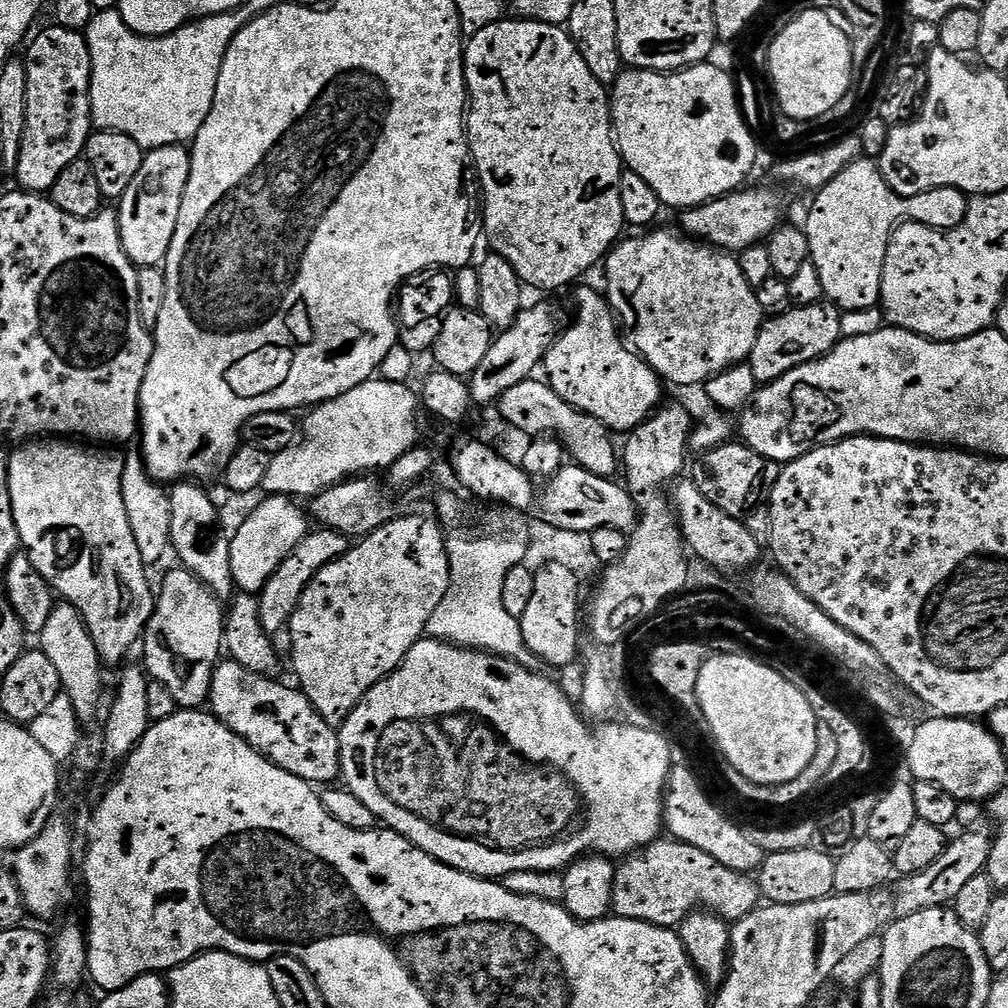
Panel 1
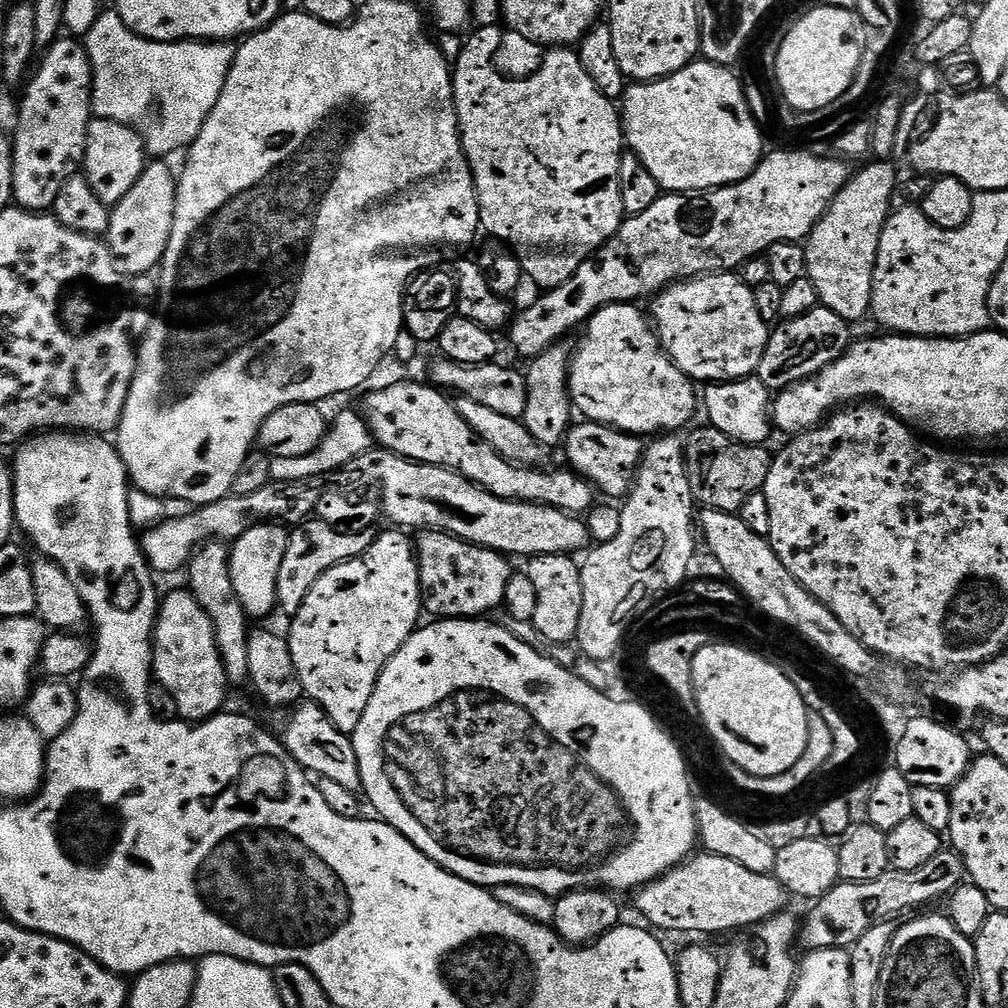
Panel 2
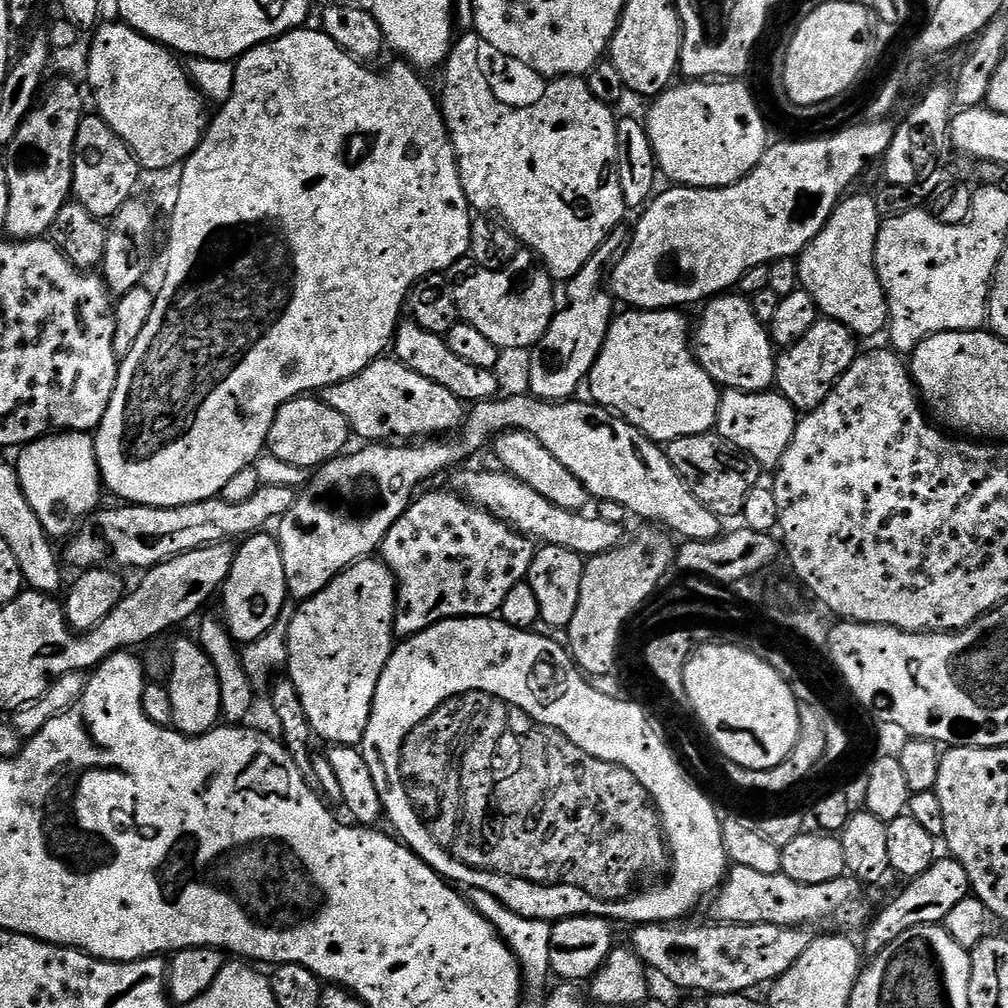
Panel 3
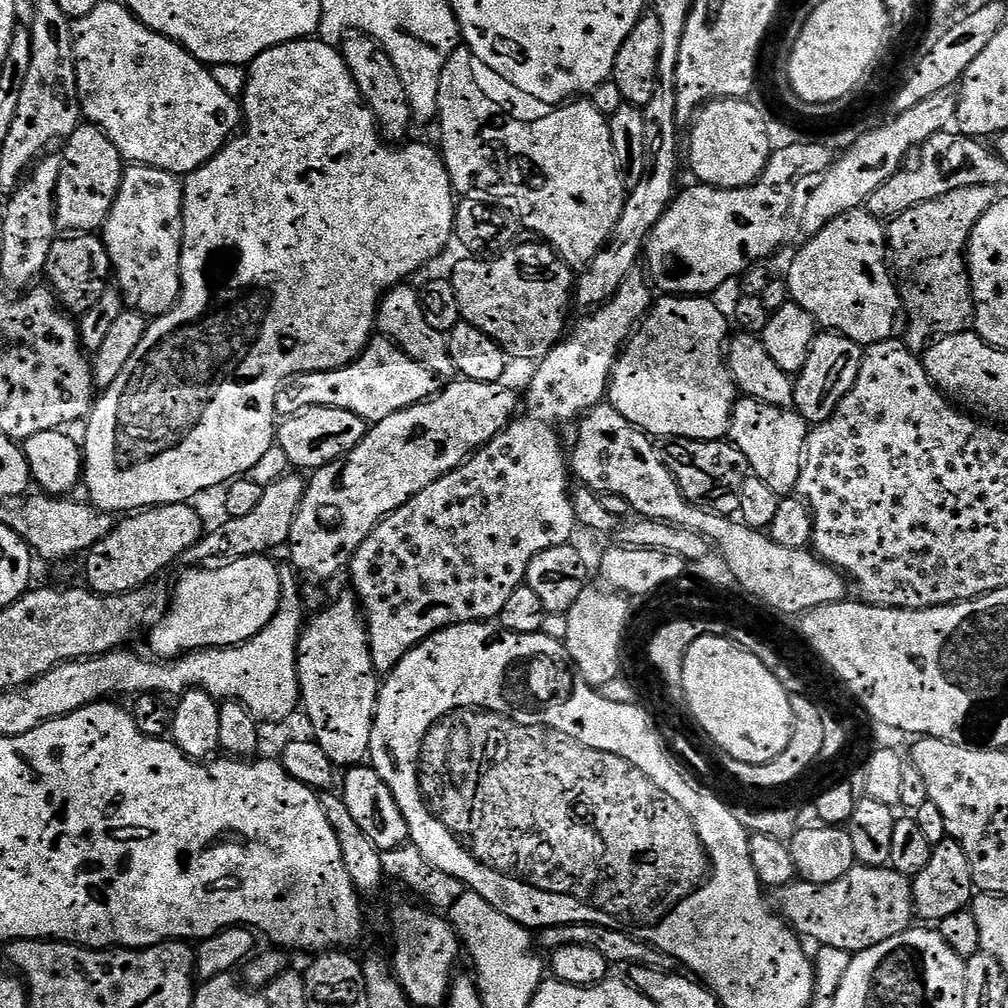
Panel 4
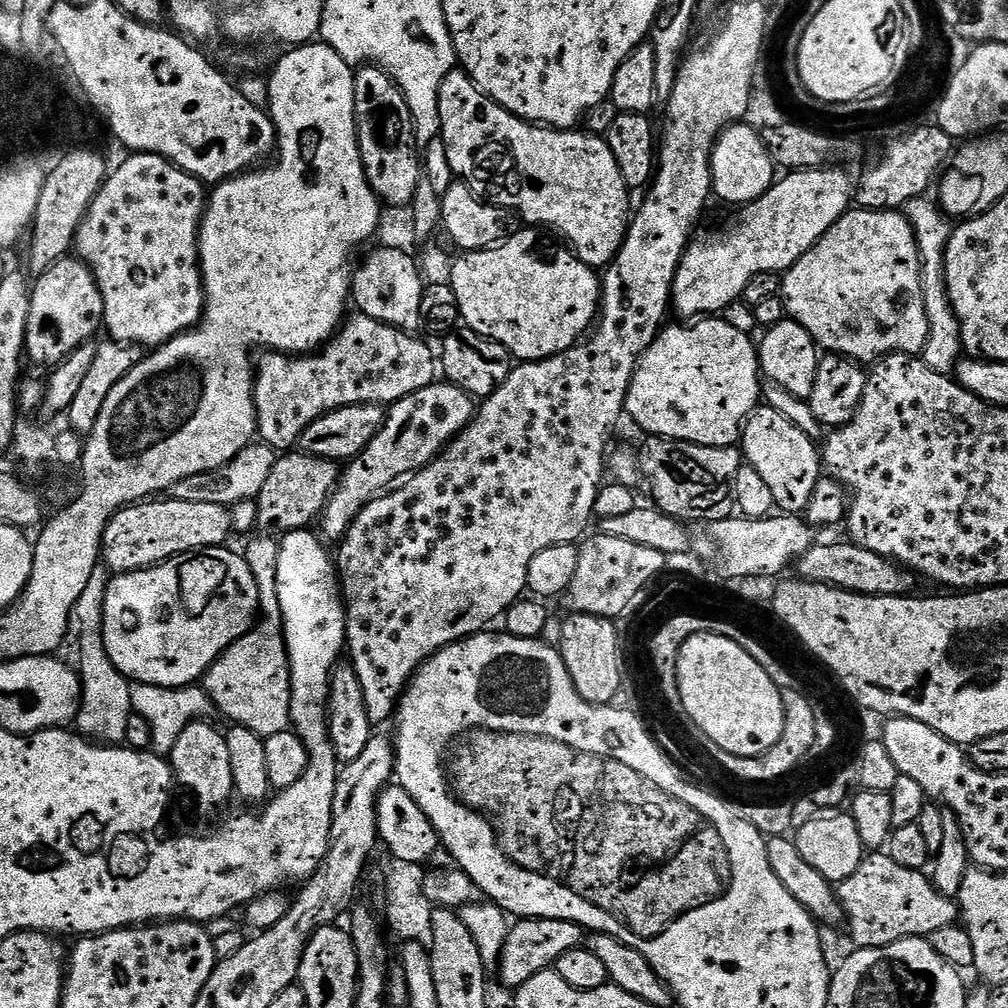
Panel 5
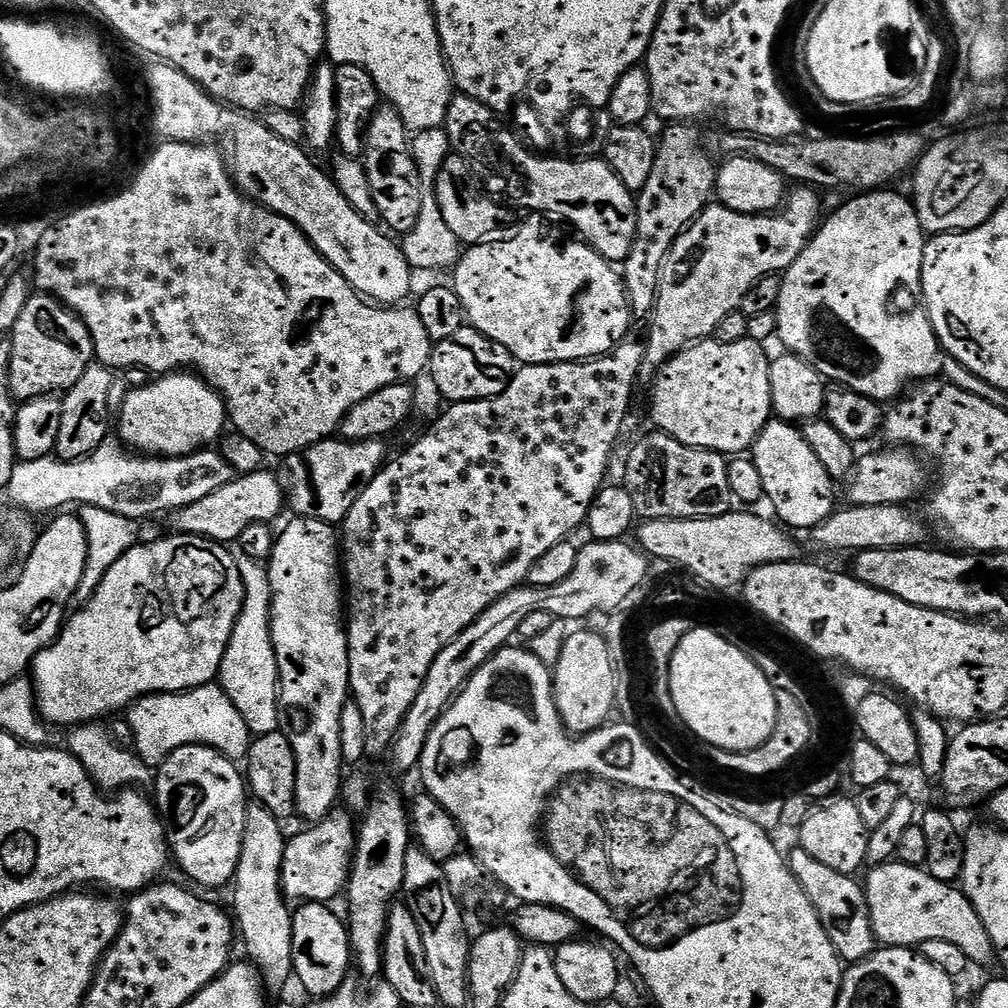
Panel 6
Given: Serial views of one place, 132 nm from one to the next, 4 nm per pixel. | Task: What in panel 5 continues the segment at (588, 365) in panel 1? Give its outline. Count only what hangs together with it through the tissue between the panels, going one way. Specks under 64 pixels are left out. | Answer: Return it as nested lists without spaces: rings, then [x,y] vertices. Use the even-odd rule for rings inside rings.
[[[700,318],[695,322],[689,323],[688,328],[665,327],[658,335],[656,341],[642,354],[640,364],[634,370],[634,378],[630,382],[628,397],[624,403],[627,415],[632,415],[632,420],[641,428],[648,432],[649,437],[664,436],[668,440],[685,440],[691,444],[701,444],[702,446],[714,446],[715,448],[731,448],[741,439],[742,429],[749,416],[756,411],[762,400],[762,373],[760,370],[760,357],[757,345],[753,337],[742,330],[734,330],[723,318]]]

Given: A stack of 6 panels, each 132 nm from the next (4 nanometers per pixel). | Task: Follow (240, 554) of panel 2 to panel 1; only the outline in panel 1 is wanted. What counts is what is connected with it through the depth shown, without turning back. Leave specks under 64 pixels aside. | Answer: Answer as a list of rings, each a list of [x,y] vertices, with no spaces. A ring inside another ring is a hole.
[[[269,495],[240,525],[230,539],[230,570],[234,570],[234,582],[241,592],[259,594],[268,579],[282,566],[282,562],[296,549],[298,542],[310,531],[310,520],[299,508],[295,499]]]

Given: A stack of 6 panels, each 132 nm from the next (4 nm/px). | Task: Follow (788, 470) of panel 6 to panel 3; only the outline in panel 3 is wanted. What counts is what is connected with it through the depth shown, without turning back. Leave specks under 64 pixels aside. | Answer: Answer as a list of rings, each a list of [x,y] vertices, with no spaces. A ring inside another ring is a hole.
[[[729,388],[720,393],[720,416],[716,420],[715,431],[746,454],[750,454],[750,458],[760,463],[761,469],[779,468],[796,434],[797,423],[798,409],[781,396],[779,391],[743,392],[737,388]]]

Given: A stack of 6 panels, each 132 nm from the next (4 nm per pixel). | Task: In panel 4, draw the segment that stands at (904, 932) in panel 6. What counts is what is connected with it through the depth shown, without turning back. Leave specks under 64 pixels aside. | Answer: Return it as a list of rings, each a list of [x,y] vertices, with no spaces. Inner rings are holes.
[[[857,864],[838,882],[809,884],[793,882],[779,889],[779,915],[787,920],[801,937],[817,940],[817,945],[846,950],[853,954],[870,950],[886,938],[894,938],[908,931],[914,924],[912,880],[895,872],[890,866],[867,868]]]

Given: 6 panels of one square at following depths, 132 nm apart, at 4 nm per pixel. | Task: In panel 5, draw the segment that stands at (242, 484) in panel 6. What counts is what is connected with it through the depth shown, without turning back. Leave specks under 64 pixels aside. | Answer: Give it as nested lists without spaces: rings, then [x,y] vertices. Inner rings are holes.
[[[156,498],[151,502],[130,504],[108,519],[102,560],[109,573],[136,572],[140,568],[153,568],[164,560],[183,556],[186,552],[227,545],[228,536],[232,535],[232,513],[225,505]]]

